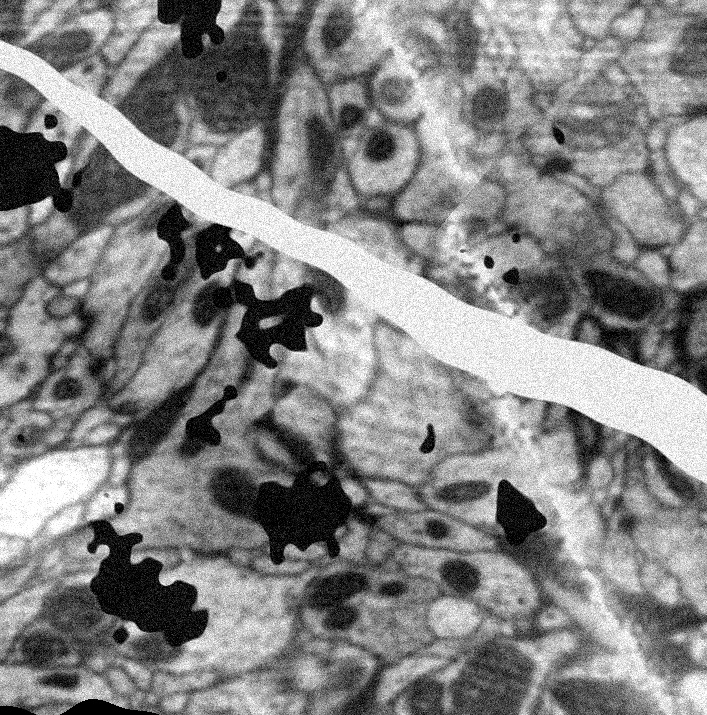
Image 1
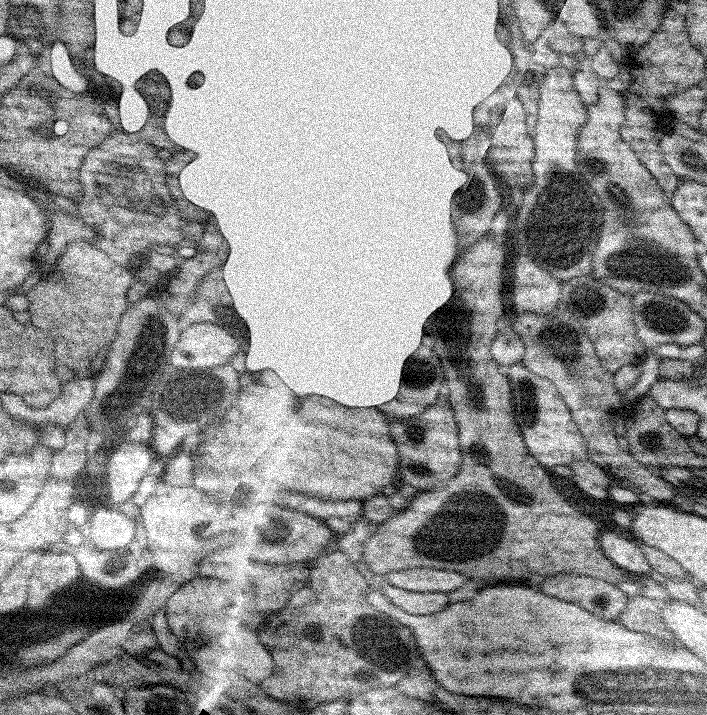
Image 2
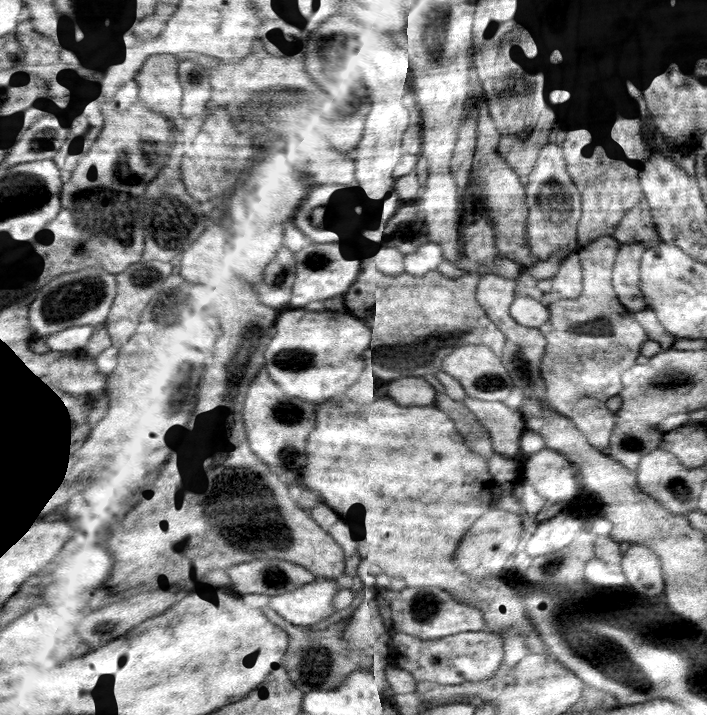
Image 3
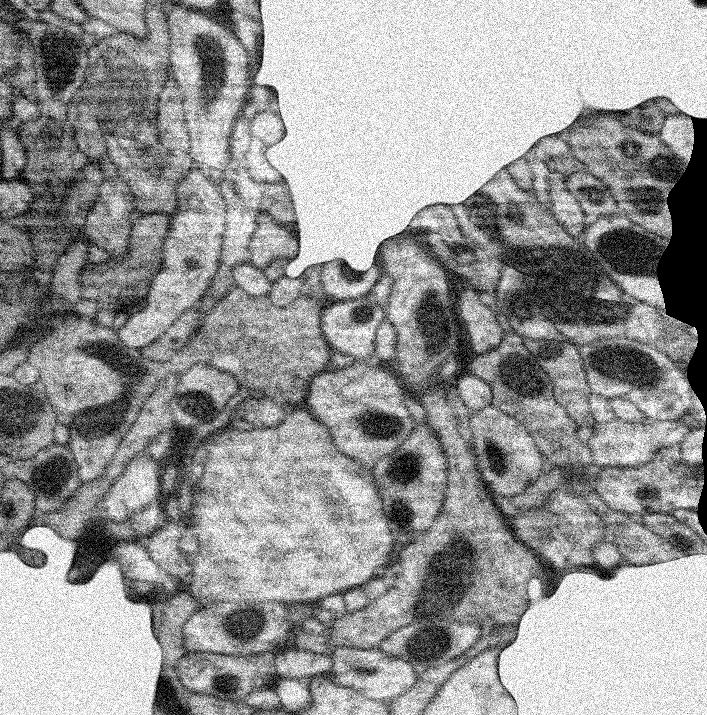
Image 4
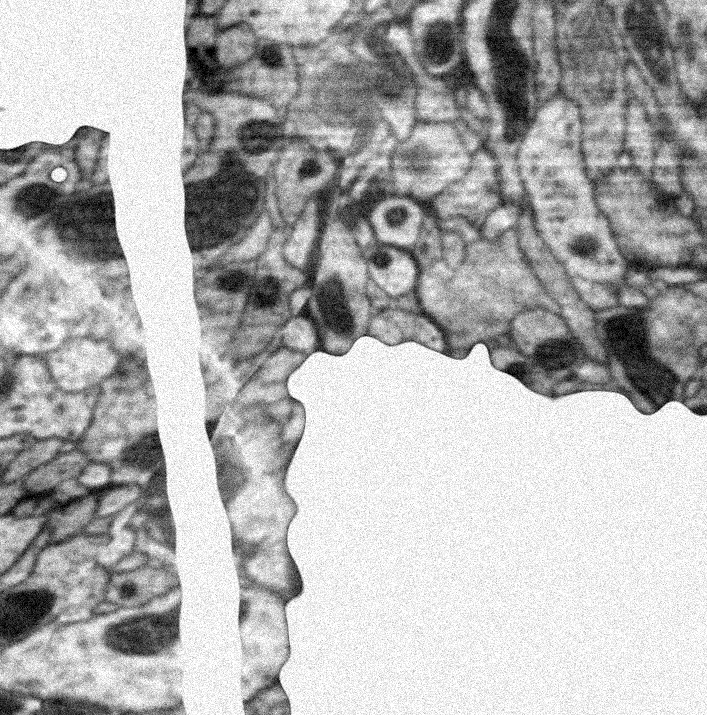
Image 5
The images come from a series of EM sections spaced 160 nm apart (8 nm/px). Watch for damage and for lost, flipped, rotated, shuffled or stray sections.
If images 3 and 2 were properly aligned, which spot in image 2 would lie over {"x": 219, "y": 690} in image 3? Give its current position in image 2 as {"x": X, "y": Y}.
{"x": 495, "y": 672}

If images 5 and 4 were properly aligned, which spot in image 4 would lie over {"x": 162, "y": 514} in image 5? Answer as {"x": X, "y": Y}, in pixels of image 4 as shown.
{"x": 532, "y": 571}

